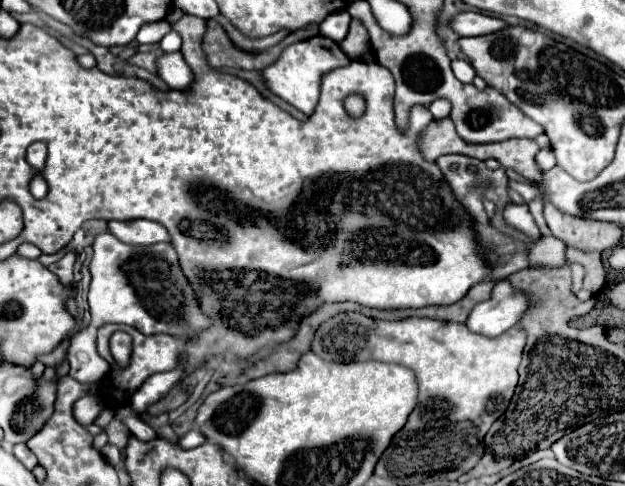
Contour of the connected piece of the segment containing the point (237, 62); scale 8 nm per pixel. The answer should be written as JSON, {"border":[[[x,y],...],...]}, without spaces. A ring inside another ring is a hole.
{"border":[[[207,22],[207,34],[203,38],[203,50],[207,56],[207,62],[213,68],[245,68],[245,70],[259,70],[269,66],[273,60],[277,60],[277,54],[281,54],[281,50],[287,44],[299,42],[309,38],[309,34],[289,34],[279,46],[271,48],[265,54],[245,54],[241,50],[237,50],[231,40],[227,38],[225,30],[217,24],[217,22]]]}

